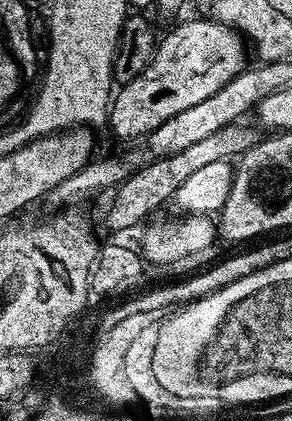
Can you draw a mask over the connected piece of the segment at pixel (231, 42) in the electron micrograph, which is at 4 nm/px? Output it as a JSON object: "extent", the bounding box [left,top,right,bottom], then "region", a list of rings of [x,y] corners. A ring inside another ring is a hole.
{"extent":[109,18,249,140],"region":[[[210,18],[187,20],[179,24],[167,37],[158,41],[155,57],[133,78],[133,82],[122,85],[114,93],[109,104],[111,132],[123,140],[146,137],[148,132],[157,130],[161,122],[169,122],[181,110],[205,102],[225,82],[237,78],[248,67],[249,48],[234,28]]]}

